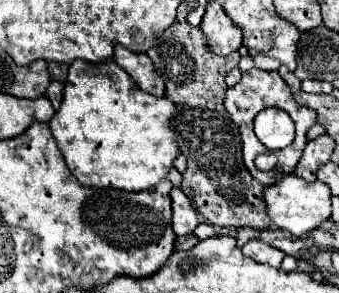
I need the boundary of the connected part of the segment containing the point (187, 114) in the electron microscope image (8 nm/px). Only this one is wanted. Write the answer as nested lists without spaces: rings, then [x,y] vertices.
[[[175,22],[157,38],[147,56],[153,60],[157,74],[165,82],[165,96],[175,102],[171,130],[177,136],[181,154],[187,158],[181,190],[195,204],[203,220],[213,226],[269,228],[271,220],[267,218],[267,210],[263,210],[263,202],[259,202],[263,184],[245,168],[241,156],[241,132],[223,106],[227,92],[225,76],[239,64],[239,52],[215,56],[205,48],[203,32],[197,26]]]

